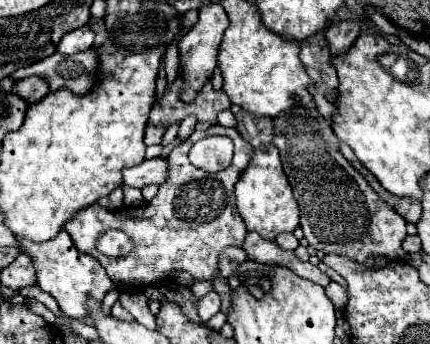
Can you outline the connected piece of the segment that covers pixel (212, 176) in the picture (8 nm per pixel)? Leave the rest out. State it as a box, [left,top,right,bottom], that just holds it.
[65,131,253,285]

